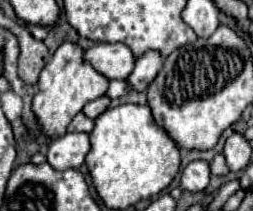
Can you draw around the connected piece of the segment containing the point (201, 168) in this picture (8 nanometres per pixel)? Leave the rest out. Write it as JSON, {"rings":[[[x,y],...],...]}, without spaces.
{"rings":[[[193,161],[181,173],[181,189],[185,191],[203,191],[209,185],[209,163],[207,161]]]}

